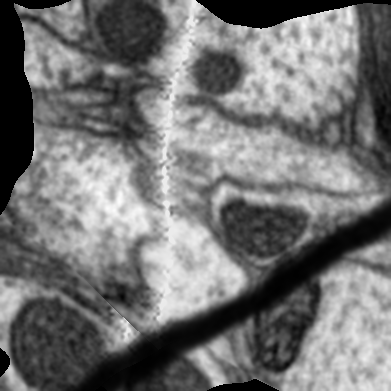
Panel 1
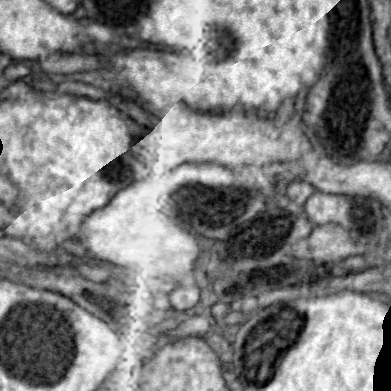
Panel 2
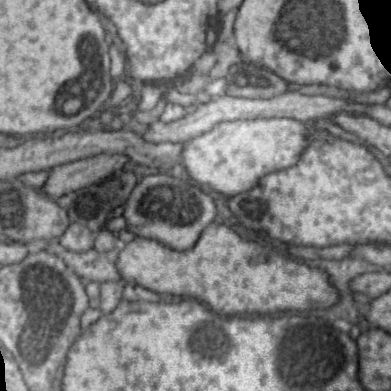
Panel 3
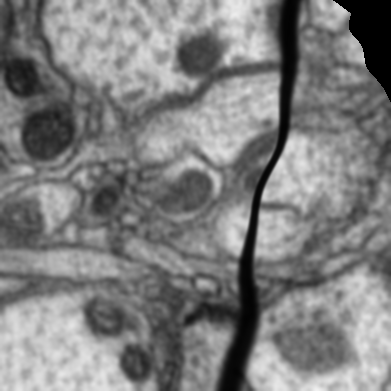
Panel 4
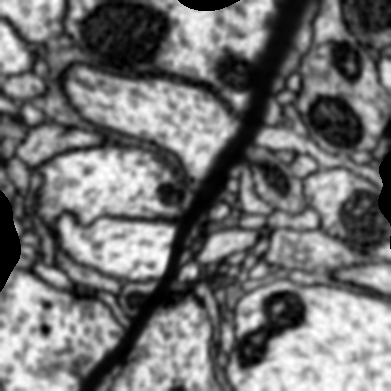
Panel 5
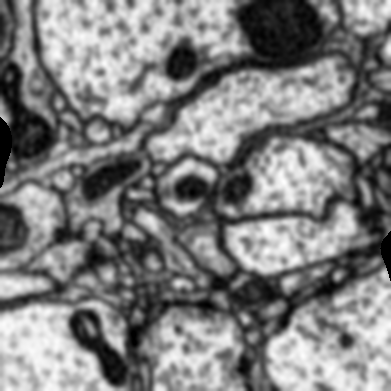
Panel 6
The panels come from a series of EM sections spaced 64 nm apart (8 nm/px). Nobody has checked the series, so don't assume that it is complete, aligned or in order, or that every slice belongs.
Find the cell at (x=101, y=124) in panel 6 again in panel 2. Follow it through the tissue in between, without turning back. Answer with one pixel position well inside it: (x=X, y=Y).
(x=285, y=111)

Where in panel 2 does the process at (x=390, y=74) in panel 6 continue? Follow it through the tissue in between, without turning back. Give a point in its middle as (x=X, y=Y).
(x=68, y=64)

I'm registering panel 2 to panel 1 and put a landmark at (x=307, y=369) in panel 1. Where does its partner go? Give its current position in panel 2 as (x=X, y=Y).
(x=290, y=387)

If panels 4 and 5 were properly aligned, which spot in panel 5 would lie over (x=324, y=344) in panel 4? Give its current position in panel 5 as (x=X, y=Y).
(x=66, y=359)

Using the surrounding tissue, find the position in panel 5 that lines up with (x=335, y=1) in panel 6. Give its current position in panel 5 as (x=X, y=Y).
(x=65, y=6)

